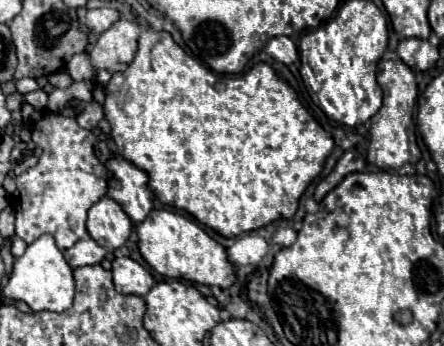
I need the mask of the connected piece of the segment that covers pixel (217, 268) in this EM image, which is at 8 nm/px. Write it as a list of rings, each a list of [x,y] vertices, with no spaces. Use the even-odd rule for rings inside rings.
[[[151,211],[149,217],[137,227],[139,251],[143,259],[161,275],[171,279],[185,279],[207,287],[227,289],[237,281],[235,269],[227,259],[227,251],[215,239],[211,239],[201,225],[187,219],[181,213],[171,211]]]

